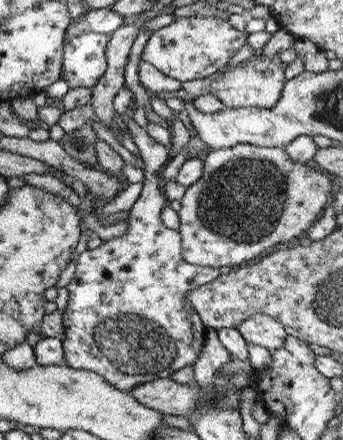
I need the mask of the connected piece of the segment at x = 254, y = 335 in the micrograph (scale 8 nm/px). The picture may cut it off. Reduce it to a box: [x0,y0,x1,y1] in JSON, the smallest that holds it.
[235,314,288,351]

